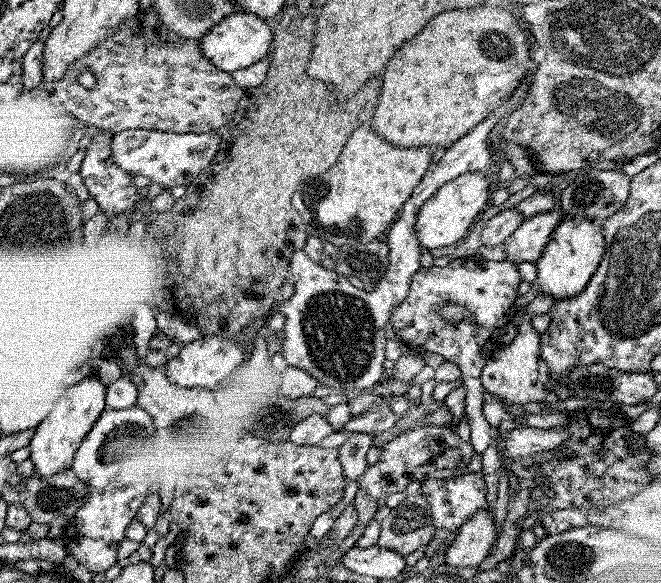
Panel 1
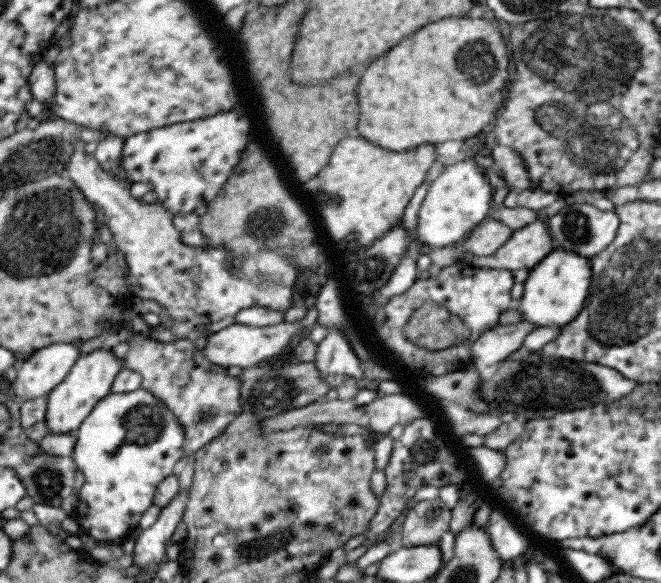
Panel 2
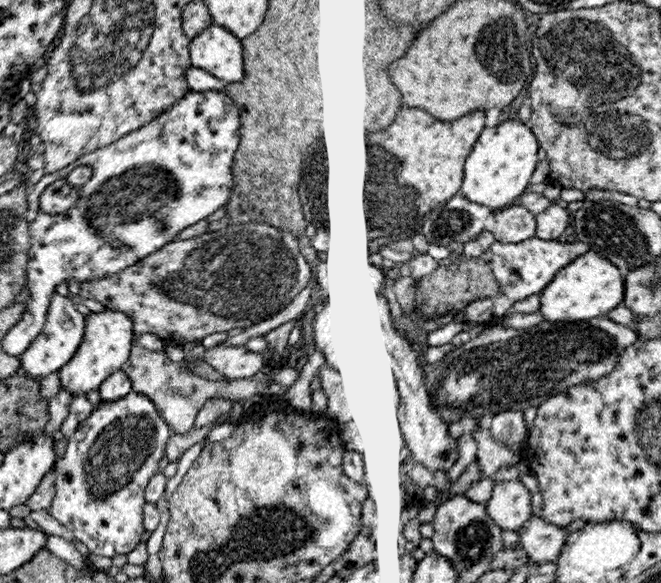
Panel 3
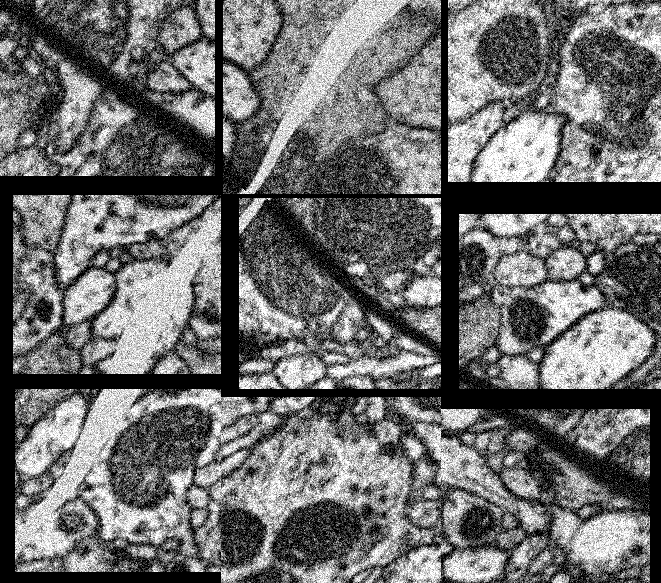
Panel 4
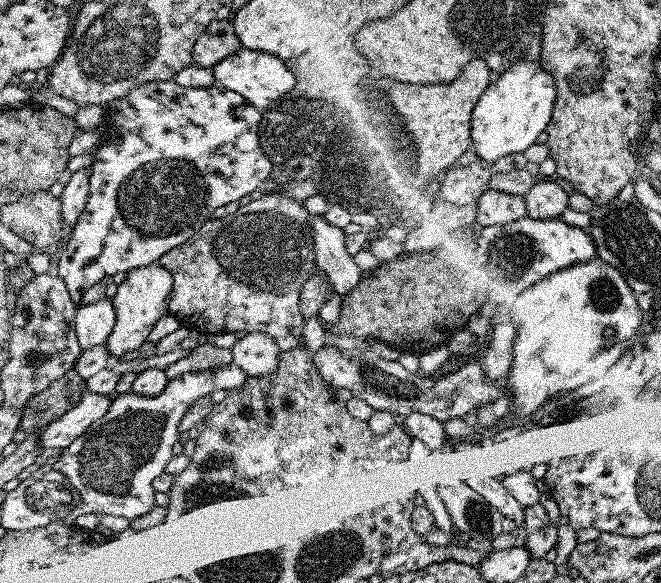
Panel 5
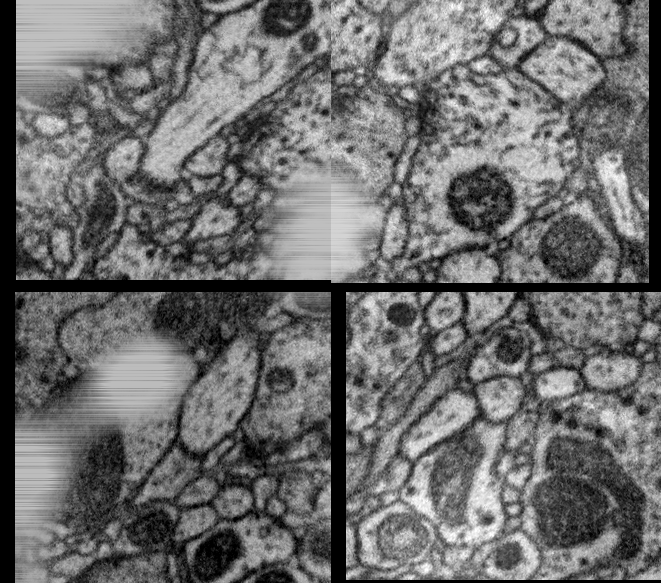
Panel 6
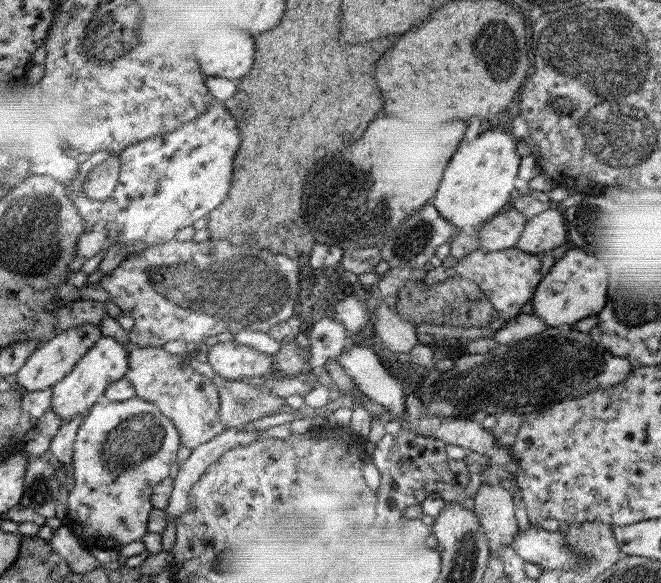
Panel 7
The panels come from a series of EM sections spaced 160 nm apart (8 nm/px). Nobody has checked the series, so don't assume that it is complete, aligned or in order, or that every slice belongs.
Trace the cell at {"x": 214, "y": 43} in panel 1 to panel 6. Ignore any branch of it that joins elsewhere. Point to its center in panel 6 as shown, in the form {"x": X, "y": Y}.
{"x": 568, "y": 70}

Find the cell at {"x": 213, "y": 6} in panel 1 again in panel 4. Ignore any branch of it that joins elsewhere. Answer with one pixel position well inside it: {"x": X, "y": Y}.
{"x": 183, "y": 29}

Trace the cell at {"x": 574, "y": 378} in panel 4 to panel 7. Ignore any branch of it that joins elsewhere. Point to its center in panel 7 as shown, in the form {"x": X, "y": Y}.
{"x": 576, "y": 288}

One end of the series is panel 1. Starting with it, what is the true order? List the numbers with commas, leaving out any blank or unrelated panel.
1, 2, 7, 3, 4, 5, 6

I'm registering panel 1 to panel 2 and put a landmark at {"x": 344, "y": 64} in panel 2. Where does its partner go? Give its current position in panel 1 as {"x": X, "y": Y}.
{"x": 375, "y": 42}

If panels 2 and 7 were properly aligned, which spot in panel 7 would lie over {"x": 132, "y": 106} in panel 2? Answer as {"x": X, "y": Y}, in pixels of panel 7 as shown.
{"x": 113, "y": 119}

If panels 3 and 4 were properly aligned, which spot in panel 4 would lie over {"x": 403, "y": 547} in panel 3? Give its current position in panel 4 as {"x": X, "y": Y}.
{"x": 420, "y": 536}

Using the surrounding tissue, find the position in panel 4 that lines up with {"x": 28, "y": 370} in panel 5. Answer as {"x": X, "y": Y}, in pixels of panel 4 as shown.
{"x": 27, "y": 334}

